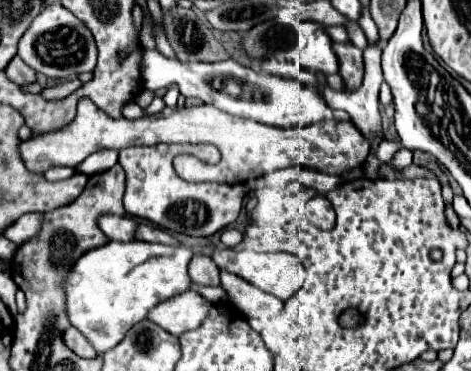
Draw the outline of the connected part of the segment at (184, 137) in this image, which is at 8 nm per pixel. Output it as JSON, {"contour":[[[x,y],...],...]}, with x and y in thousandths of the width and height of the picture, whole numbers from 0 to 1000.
{"contour":[[[172,267],[163,315],[134,348],[104,358],[70,358],[57,380],[40,385],[40,418],[66,466],[96,466],[117,445],[163,450],[180,423],[210,402],[261,402],[274,391],[333,391],[333,385],[448,385],[465,396],[469,434],[439,445],[406,418],[380,418],[372,429],[372,461],[384,482],[406,493],[456,488],[456,493],[524,493],[563,466],[605,456],[618,445],[669,456],[699,472],[728,472],[771,445],[783,385],[771,358],[745,326],[682,326],[652,342],[592,348],[554,337],[533,321],[495,315],[448,283],[418,288],[350,288],[329,310],[304,310],[304,321],[236,321],[210,299],[189,267]]]}

